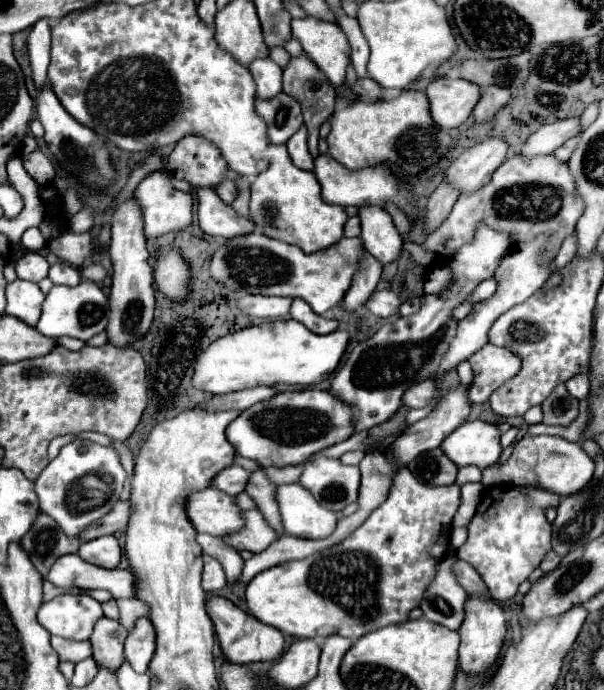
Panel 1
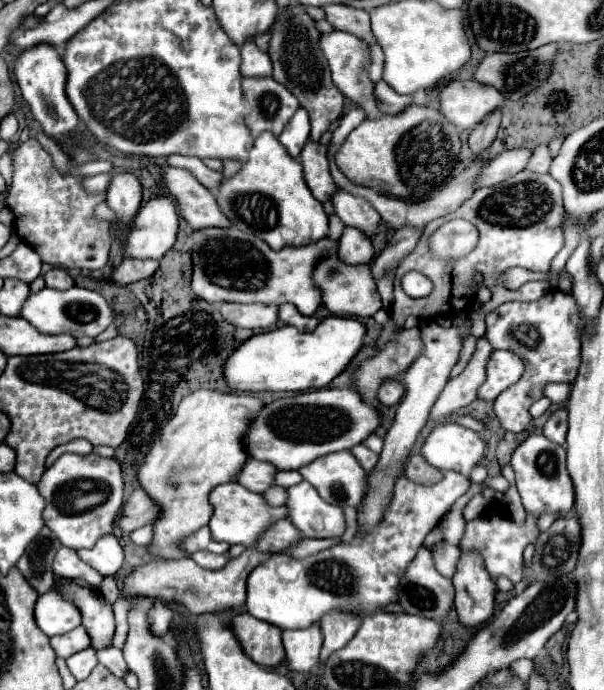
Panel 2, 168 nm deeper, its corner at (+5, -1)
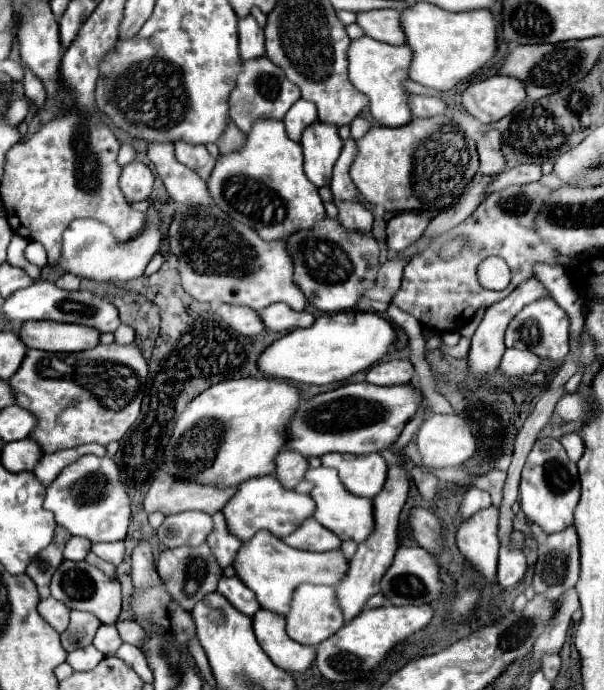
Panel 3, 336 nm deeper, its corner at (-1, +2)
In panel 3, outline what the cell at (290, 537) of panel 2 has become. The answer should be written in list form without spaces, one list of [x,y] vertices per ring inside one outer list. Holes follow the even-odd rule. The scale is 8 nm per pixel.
[[[305,519],[301,527],[297,527],[291,535],[283,537],[283,541],[295,549],[307,549],[307,551],[331,551],[339,549],[341,539],[337,535],[331,535],[325,527],[319,527],[315,519]]]

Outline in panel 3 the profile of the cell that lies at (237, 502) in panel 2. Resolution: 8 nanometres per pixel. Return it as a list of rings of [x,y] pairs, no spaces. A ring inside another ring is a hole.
[[[265,475],[259,479],[243,481],[237,487],[237,493],[227,501],[227,505],[221,511],[225,515],[229,533],[241,541],[249,541],[261,529],[269,531],[275,537],[285,537],[295,527],[299,527],[303,519],[311,517],[313,509],[315,509],[315,503],[309,495],[301,495],[301,493],[283,489],[273,475]]]

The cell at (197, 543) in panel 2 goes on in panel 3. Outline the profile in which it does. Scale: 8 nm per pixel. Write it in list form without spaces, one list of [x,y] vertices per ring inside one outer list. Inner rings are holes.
[[[185,511],[165,517],[163,525],[157,529],[159,541],[173,547],[199,547],[205,543],[207,535],[213,531],[213,517],[201,511]]]

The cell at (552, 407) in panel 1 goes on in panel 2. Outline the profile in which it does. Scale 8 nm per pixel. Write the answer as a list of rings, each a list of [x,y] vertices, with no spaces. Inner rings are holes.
[[[559,408],[547,420],[547,424],[543,428],[543,436],[559,446],[565,446],[565,436],[567,436],[567,410],[565,408]]]

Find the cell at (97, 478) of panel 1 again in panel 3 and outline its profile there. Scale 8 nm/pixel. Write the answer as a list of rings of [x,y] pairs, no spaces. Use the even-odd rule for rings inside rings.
[[[83,455],[75,463],[67,465],[55,481],[47,487],[45,509],[55,513],[57,525],[67,529],[71,535],[89,539],[91,543],[101,541],[123,541],[129,525],[129,495],[123,487],[121,471],[115,467],[111,457]]]

